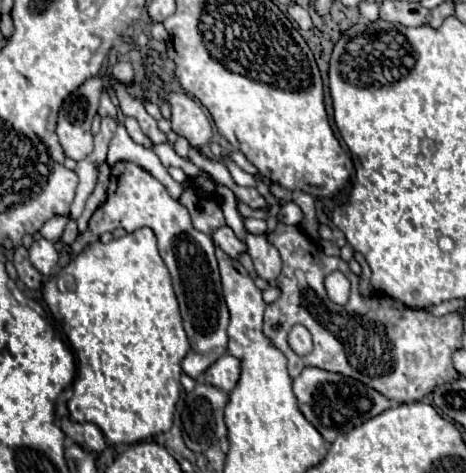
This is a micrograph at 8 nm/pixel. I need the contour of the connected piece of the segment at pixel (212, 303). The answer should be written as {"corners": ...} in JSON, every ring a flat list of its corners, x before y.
{"corners":[[119,161,111,167,111,181,107,189,107,201,91,215,87,231,77,237,75,245,65,247,57,241,59,251,69,251,77,255,91,241,97,241,103,231,113,231,123,227,127,233,133,233,141,227,151,227,159,241,159,253,171,273,175,295,179,299,179,309,183,317,183,329,191,343,189,353,185,355,181,367,191,379,201,379,205,369,217,361,217,357,227,353,227,325,229,325,229,309,223,299,219,267,215,259,215,245,209,235,195,231,191,225,189,211,175,199,169,197,165,187,145,169,135,163]]}

